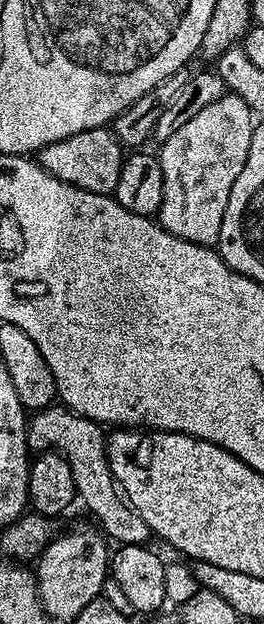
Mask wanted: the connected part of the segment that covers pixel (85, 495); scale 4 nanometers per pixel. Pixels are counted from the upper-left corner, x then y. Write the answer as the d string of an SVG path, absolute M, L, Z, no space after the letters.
M51 405L29 416L26 445L34 453L57 451L59 455L65 455L78 490L77 498L81 502L83 499L87 509L94 511L95 517L102 522L101 530L110 531L109 538L111 540L114 538L115 544L145 544L146 538L151 538L152 532L144 517L140 517L134 506L126 502L118 484L114 481L114 474L110 471L110 462L106 456L107 436L102 435L102 431L103 428L94 420L85 419L83 415L78 415L65 406Z

